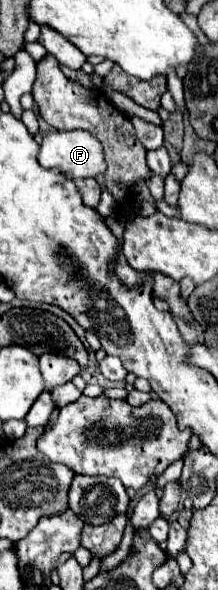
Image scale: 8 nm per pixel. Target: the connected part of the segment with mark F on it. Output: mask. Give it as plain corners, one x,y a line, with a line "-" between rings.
51,131
43,137
41,151
39,151
39,163
47,169
63,169
67,177
79,179
79,177
99,177
107,169
107,163
103,159
103,147
99,139
95,139
87,131

